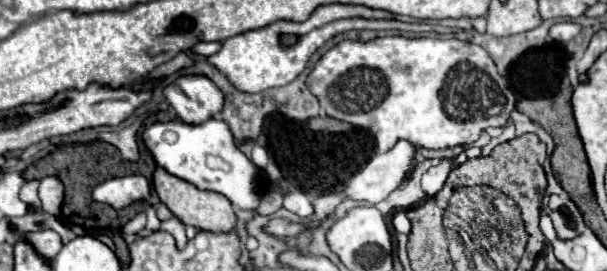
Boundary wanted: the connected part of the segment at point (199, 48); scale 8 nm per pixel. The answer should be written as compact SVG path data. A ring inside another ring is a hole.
M200 41L200 43L196 43L190 51L192 51L194 55L210 57L210 55L214 55L216 51L220 51L220 43L206 43L206 41Z

